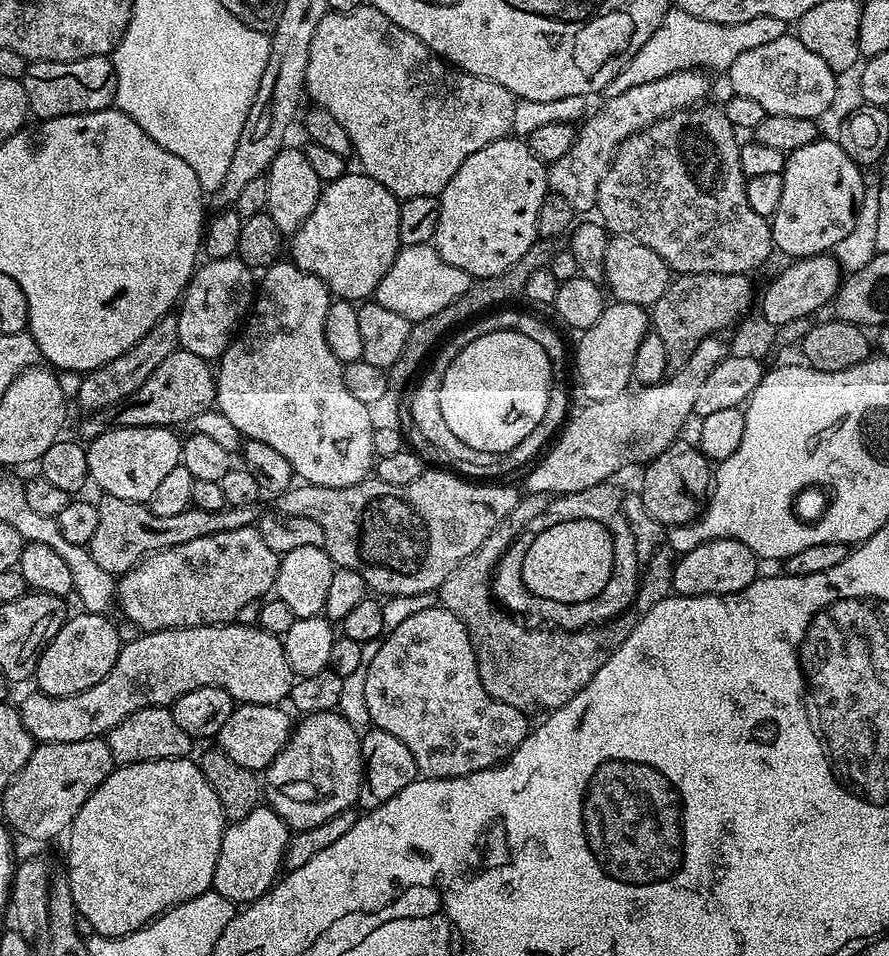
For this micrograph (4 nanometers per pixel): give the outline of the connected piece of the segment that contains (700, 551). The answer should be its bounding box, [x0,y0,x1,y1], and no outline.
[672,538,758,596]

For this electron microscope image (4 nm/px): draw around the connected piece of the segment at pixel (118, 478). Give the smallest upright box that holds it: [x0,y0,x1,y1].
[87,427,181,504]

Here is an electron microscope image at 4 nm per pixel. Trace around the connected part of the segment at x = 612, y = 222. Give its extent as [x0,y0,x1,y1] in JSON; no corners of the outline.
[595,102,774,274]

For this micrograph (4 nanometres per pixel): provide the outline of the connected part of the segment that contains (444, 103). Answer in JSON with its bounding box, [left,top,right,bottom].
[304,6,517,200]

